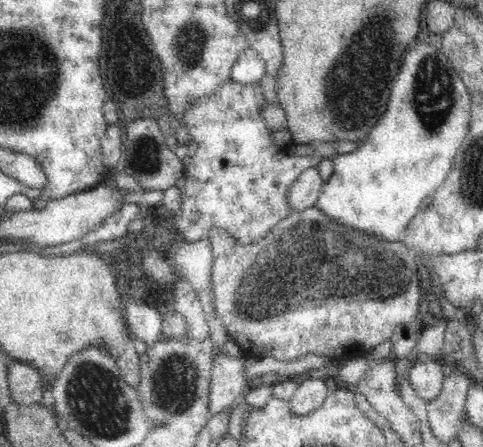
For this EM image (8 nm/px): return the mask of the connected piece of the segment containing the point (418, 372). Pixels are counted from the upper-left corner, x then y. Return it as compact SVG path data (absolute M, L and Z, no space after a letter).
M430 359L425 363L416 360L409 372L409 381L415 393L424 400L426 404L433 398L436 398L442 390L443 380L442 373L443 361L440 359Z

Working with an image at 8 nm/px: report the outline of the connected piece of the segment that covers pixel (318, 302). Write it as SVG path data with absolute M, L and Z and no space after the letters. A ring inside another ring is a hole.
M311 206L304 211L293 211L291 216L278 222L274 228L270 228L266 236L254 243L242 244L235 242L226 231L219 228L210 228L204 238L212 243L212 289L214 289L214 312L220 318L222 325L226 327L228 336L242 349L245 357L266 358L268 356L278 360L298 360L306 354L328 356L330 359L353 359L364 356L375 346L389 340L394 327L408 323L414 323L420 303L420 276L418 275L418 259L413 250L408 248L403 241L386 242L378 240L361 230L354 230L338 224L335 220L324 215L320 208Z

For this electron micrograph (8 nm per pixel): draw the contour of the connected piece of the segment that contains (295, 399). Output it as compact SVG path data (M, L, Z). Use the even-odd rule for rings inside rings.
M308 378L298 386L290 398L290 409L294 416L307 416L318 409L328 396L330 388L324 378Z

